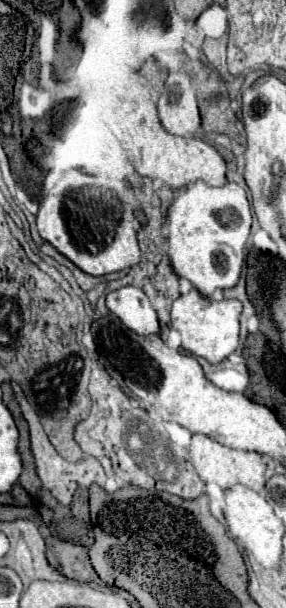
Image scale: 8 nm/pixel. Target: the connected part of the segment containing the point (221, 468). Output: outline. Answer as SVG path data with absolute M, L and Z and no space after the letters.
M196 434L194 436L190 452L194 452L192 458L194 458L194 464L196 464L196 470L198 470L198 474L200 474L200 478L204 482L214 482L214 484L218 484L224 490L234 486L234 484L244 484L244 486L256 490L258 494L264 492L264 486L266 486L266 464L264 464L264 460L262 460L262 456L258 452L232 450L232 448L226 448L226 446L218 444L216 440L204 436L204 434Z

